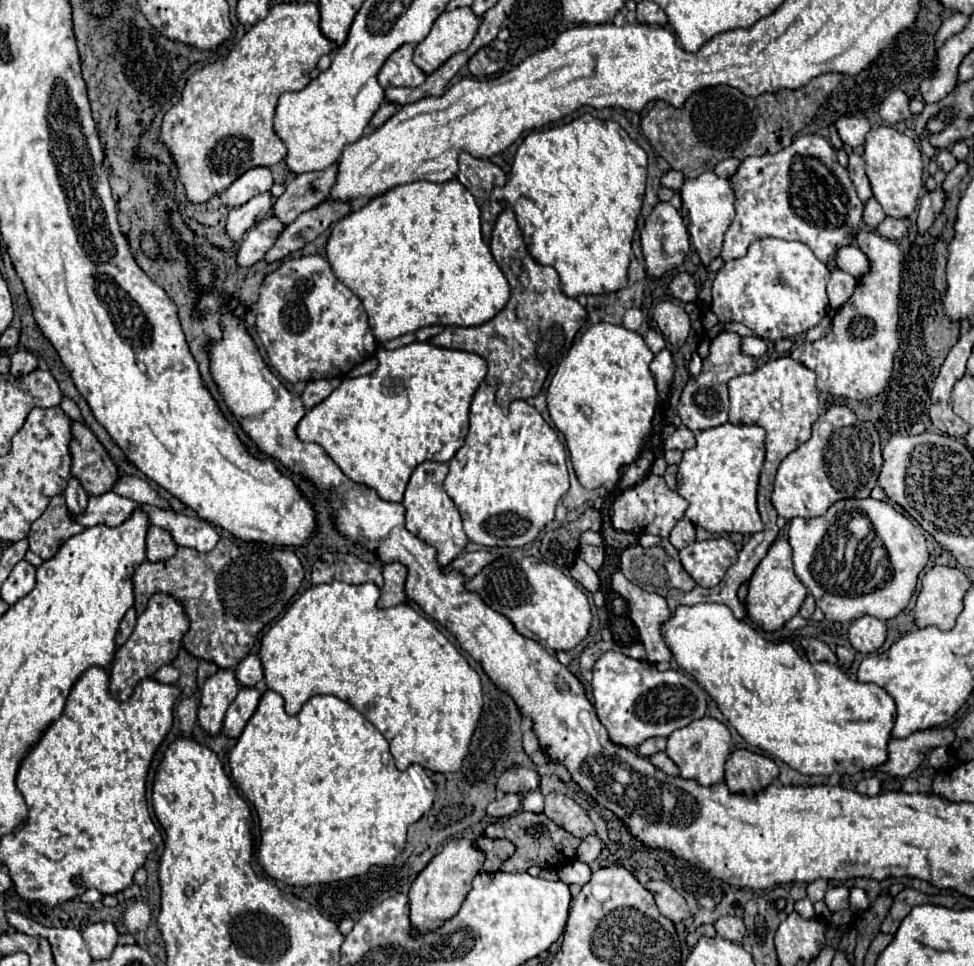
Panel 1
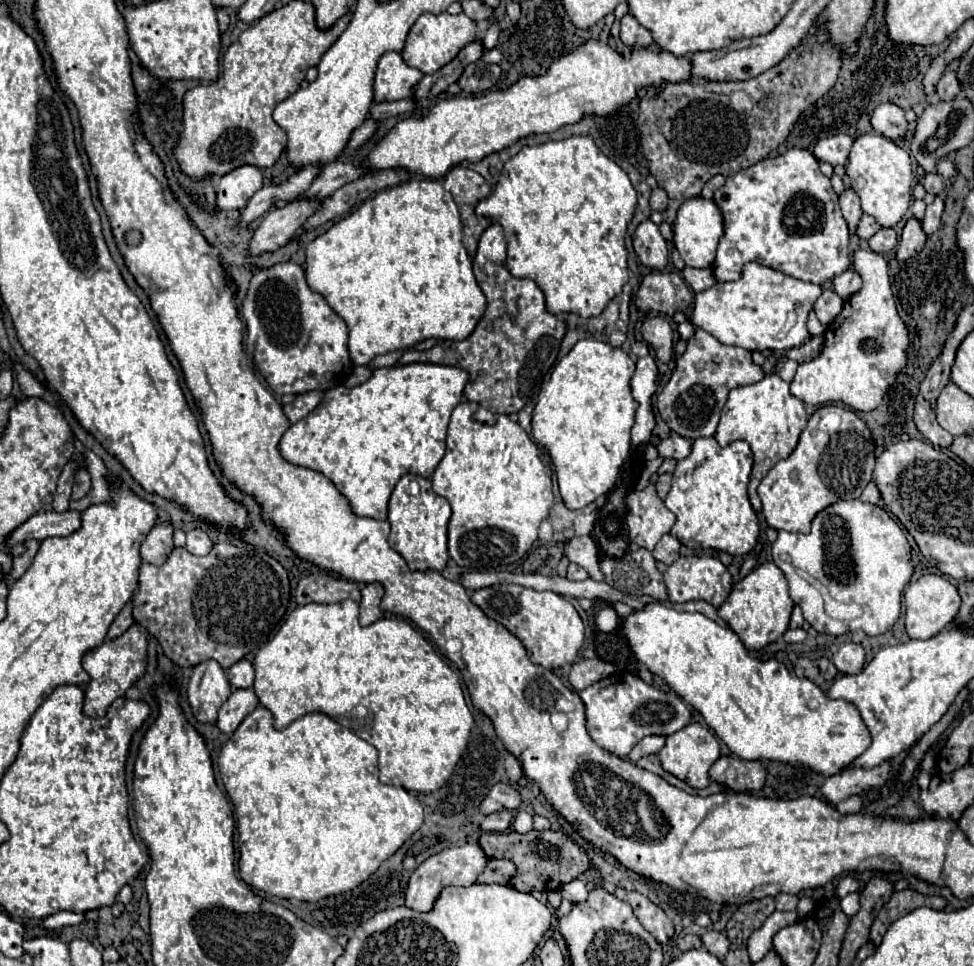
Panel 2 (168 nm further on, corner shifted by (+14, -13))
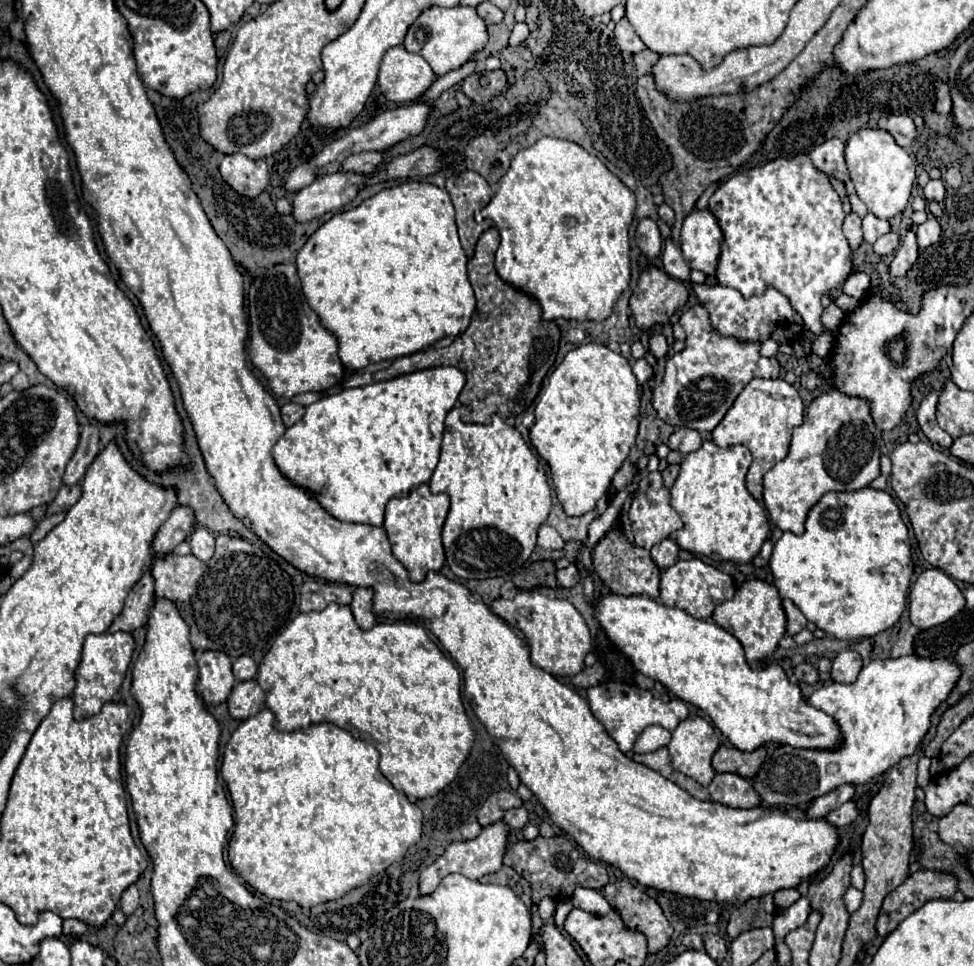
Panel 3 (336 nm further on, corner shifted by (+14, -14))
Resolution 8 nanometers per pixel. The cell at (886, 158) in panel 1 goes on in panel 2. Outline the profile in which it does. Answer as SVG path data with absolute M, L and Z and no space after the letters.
M878 134L858 136L852 144L852 150L850 150L850 160L848 160L848 166L846 166L846 174L850 176L852 190L862 200L862 210L866 214L874 216L876 222L882 228L894 228L902 220L902 216L906 214L906 210L910 206L910 200L912 200L912 166L910 166L910 156L906 154L906 150L902 150L892 140L888 140L884 136L878 136Z

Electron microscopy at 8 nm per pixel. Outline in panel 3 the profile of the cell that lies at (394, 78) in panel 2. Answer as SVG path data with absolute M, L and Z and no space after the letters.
M402 45L392 47L380 65L378 85L388 101L412 103L436 81L432 67L416 53L406 51Z

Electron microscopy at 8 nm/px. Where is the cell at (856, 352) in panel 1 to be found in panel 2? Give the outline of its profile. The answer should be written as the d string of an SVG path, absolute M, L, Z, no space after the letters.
M856 250L852 268L862 278L862 288L852 294L842 312L824 332L824 348L810 362L802 362L790 384L790 392L806 404L826 406L826 402L842 402L856 412L874 410L896 372L906 364L908 330L896 312L890 290L886 260L872 250Z

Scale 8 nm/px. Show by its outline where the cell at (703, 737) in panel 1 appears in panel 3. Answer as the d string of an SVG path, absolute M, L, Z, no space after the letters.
M700 715L684 719L674 731L672 741L668 743L668 751L674 767L696 779L700 785L710 785L716 771L712 769L712 755L718 749L720 739L712 723Z

